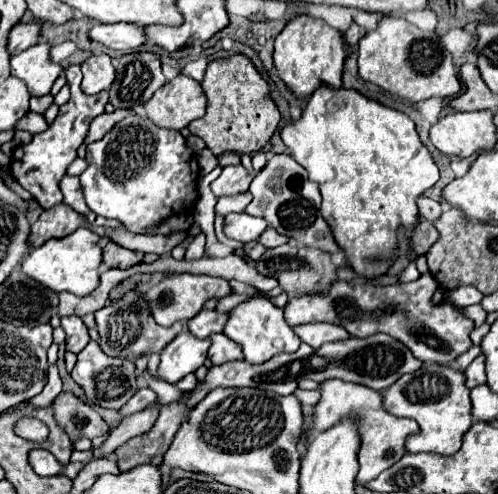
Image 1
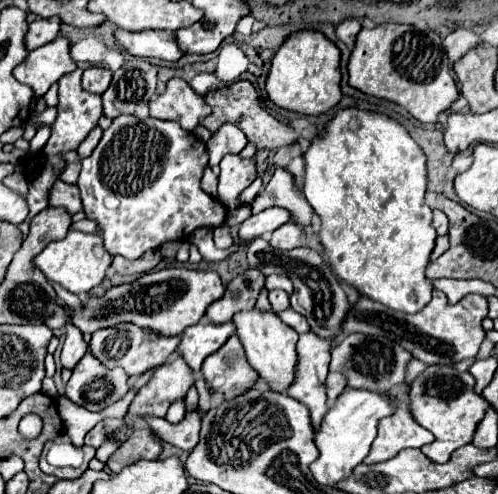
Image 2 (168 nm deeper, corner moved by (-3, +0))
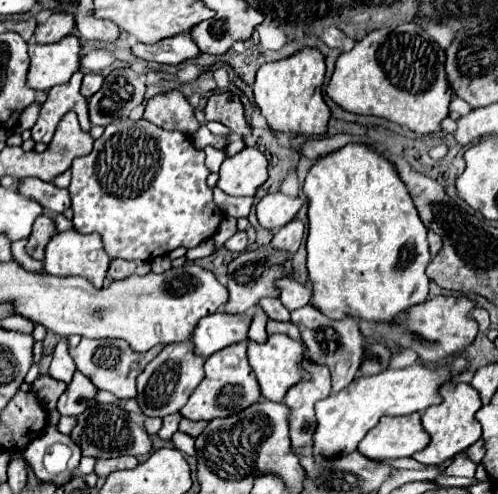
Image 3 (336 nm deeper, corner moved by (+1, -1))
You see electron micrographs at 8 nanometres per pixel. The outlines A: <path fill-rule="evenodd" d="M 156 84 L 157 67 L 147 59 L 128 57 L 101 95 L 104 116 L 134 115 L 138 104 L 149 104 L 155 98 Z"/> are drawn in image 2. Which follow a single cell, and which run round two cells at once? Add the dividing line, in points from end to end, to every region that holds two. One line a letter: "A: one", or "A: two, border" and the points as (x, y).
A: one

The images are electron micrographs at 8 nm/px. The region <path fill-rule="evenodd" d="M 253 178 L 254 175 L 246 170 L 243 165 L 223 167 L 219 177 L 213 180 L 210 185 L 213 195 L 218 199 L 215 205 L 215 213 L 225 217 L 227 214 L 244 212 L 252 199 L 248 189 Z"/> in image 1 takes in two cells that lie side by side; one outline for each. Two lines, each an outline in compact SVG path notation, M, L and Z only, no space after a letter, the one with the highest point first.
M243 165L225 166L218 178L211 182L210 188L215 197L222 198L246 192L254 175Z
M248 191L218 198L215 205L215 213L225 217L227 214L244 212L247 205L250 204L251 199L252 195Z

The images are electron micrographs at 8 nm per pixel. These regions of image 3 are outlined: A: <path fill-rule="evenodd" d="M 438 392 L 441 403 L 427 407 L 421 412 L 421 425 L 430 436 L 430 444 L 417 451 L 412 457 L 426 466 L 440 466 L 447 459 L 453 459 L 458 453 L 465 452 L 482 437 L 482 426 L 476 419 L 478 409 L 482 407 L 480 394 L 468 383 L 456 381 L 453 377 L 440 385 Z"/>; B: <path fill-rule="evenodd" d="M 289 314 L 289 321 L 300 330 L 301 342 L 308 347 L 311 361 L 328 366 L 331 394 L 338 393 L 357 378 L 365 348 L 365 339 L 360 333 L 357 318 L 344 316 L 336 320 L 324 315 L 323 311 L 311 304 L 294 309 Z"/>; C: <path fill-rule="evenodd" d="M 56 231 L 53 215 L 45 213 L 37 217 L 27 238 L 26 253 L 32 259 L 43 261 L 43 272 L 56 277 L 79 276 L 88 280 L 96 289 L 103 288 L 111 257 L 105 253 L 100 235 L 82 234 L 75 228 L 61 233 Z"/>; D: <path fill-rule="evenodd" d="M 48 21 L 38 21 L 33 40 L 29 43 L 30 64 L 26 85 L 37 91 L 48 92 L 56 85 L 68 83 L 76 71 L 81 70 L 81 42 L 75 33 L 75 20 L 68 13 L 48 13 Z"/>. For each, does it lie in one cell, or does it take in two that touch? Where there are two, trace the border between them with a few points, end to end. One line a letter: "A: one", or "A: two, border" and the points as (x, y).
A: one
B: one
C: two, border (56, 232), (44, 246), (43, 260)
D: two, border (74, 33), (67, 34), (56, 42), (36, 43), (32, 41)

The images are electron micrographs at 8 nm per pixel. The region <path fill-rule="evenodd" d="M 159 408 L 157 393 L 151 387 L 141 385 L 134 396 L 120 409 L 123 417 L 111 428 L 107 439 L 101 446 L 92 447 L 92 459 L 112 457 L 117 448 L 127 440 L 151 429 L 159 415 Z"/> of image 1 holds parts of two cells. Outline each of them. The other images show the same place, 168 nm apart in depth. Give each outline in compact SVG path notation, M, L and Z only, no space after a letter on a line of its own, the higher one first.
M144 385L135 392L134 396L128 400L127 404L120 409L121 414L126 417L131 413L140 412L140 410L159 402L159 397L151 387Z
M160 403L149 405L137 413L122 417L116 426L111 428L107 439L101 446L92 447L92 459L112 457L117 448L134 436L140 436L154 426L159 415Z

